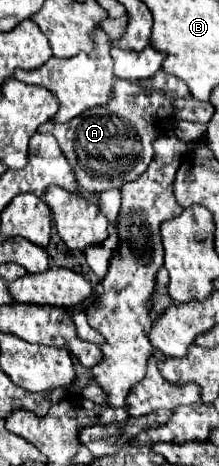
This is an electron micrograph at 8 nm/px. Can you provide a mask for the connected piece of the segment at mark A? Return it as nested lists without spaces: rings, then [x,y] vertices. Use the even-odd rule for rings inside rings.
[[[163,69],[141,83],[117,79],[113,87],[113,99],[107,105],[89,109],[69,123],[49,121],[39,127],[39,133],[49,133],[57,139],[75,169],[77,183],[89,193],[119,189],[123,183],[139,179],[155,157],[153,141],[165,135],[173,123],[173,101],[191,97],[189,87]]]

